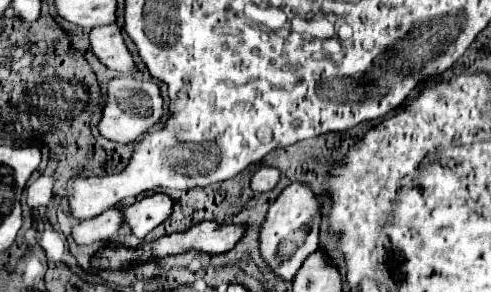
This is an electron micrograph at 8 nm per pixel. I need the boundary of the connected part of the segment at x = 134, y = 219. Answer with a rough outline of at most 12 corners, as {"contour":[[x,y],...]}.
{"contour":[[167,195],[123,209],[123,225],[145,239],[173,211]]}

